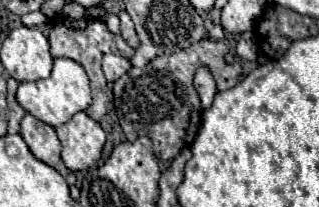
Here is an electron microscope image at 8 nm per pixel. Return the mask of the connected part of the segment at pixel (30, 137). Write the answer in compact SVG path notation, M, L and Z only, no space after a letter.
M25 114L21 122L21 136L37 160L45 162L51 168L57 168L61 162L61 142L51 126L31 114Z

